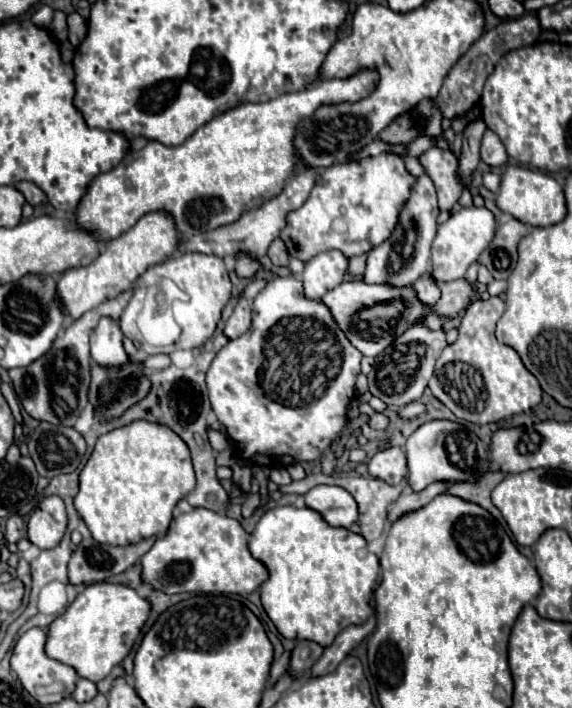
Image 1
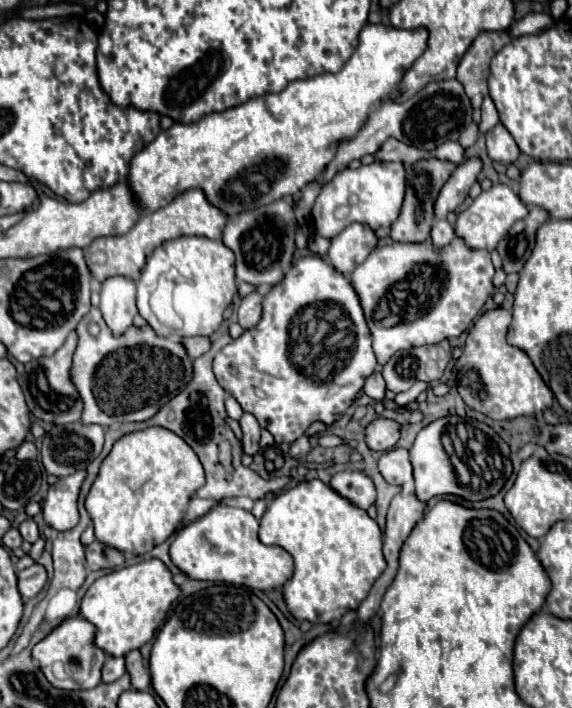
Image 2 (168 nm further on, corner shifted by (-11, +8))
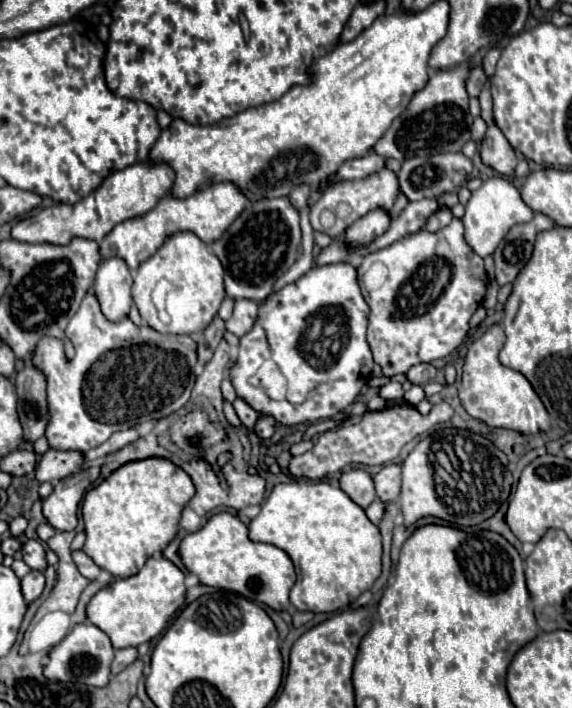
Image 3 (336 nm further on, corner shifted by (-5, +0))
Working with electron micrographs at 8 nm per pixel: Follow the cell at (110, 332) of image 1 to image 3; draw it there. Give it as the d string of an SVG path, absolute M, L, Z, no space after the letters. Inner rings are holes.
M118 256L102 260L96 272L94 292L108 320L118 322L122 316L128 316L132 306L132 270L128 264Z

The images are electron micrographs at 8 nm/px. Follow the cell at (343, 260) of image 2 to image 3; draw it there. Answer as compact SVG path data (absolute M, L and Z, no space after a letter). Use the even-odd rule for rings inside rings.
M376 208L368 212L366 216L358 218L348 230L346 240L358 240L358 244L366 244L366 240L374 240L374 236L380 236L390 226L390 214L382 208Z

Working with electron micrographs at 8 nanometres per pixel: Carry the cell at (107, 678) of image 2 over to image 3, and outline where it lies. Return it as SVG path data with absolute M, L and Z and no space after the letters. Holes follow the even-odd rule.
M128 646L128 648L120 648L120 650L116 650L114 664L112 664L112 672L114 672L114 674L122 672L122 670L124 670L126 666L130 666L136 658L138 658L138 648L134 648L134 646Z

